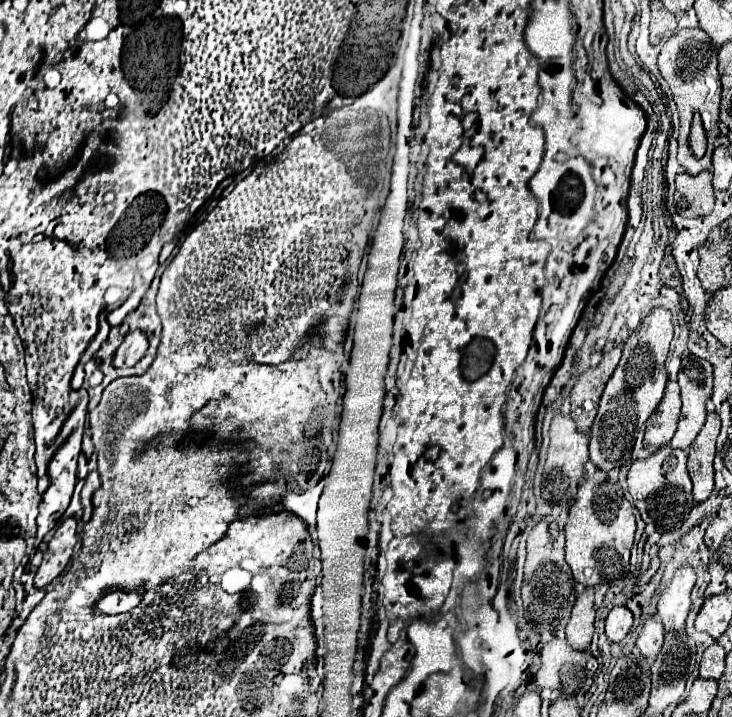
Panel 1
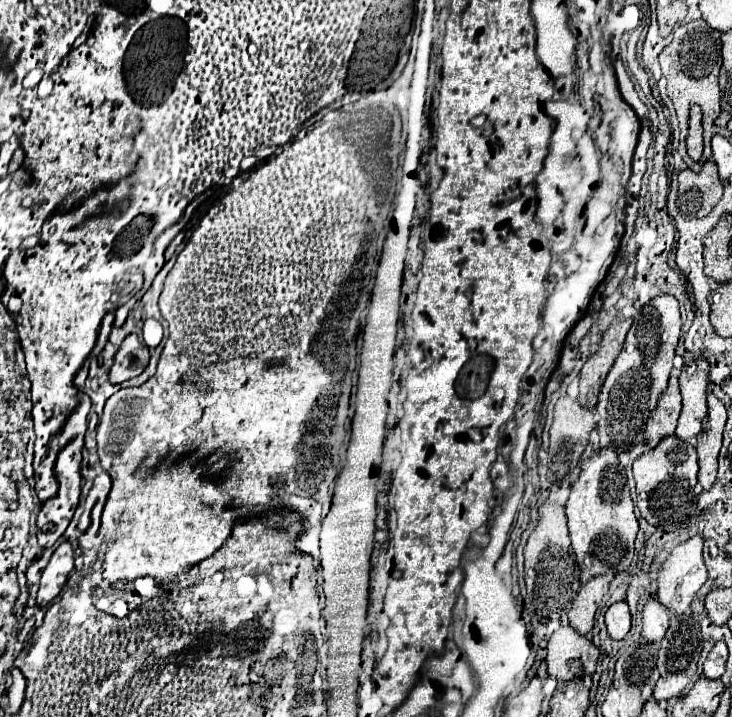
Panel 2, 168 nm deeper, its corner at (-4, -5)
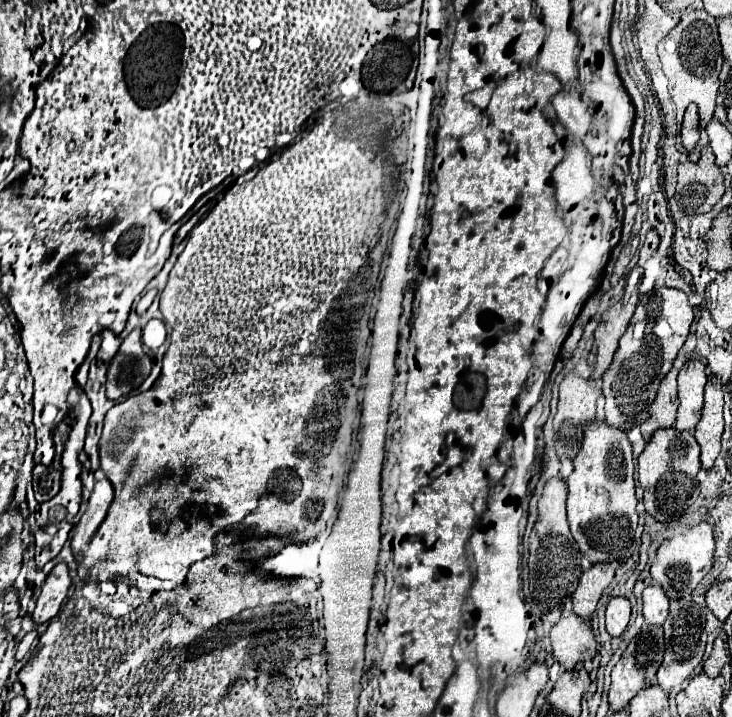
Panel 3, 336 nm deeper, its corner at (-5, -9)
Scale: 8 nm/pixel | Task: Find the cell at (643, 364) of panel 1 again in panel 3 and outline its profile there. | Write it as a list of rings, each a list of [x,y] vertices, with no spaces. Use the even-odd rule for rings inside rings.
[[[658,288],[644,296],[630,320],[628,330],[620,338],[614,362],[602,376],[602,394],[606,398],[606,424],[620,430],[630,430],[648,420],[648,410],[656,398],[658,386],[682,348],[694,312],[688,296],[674,288]]]

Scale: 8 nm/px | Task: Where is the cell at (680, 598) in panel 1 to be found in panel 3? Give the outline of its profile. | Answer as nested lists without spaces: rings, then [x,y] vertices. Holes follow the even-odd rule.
[[[700,522],[692,530],[672,536],[658,548],[656,560],[650,566],[650,574],[654,580],[658,580],[658,584],[662,586],[662,590],[666,592],[666,596],[670,600],[680,600],[680,598],[686,598],[692,594],[692,590],[698,586],[698,582],[710,572],[712,562],[714,562],[712,526],[708,522]]]

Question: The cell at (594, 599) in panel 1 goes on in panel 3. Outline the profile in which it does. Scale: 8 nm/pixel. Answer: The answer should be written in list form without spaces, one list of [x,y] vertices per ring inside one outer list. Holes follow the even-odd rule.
[[[594,564],[580,576],[580,584],[572,598],[572,612],[590,620],[604,588],[614,580],[614,570],[608,564]]]

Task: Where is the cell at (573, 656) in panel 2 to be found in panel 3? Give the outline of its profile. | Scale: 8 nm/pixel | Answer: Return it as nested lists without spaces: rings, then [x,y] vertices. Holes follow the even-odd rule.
[[[562,612],[560,622],[550,632],[552,658],[566,670],[596,656],[596,640],[588,622],[572,612]]]

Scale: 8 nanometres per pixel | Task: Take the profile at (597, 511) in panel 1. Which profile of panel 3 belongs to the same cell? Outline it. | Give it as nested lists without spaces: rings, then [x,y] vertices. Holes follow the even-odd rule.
[[[590,422],[584,430],[584,444],[574,458],[574,472],[568,478],[568,524],[572,536],[582,550],[590,558],[592,564],[606,564],[606,562],[626,562],[632,552],[636,550],[634,532],[638,528],[638,514],[636,514],[636,492],[634,492],[634,464],[632,464],[632,446],[626,438],[626,432],[614,430],[604,422]]]

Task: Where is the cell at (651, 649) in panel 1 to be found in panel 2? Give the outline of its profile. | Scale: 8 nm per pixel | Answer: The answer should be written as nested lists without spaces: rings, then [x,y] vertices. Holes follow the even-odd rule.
[[[651,598],[643,606],[641,618],[643,618],[643,638],[659,644],[669,628],[669,610],[665,610],[665,606],[661,606],[657,598]]]

